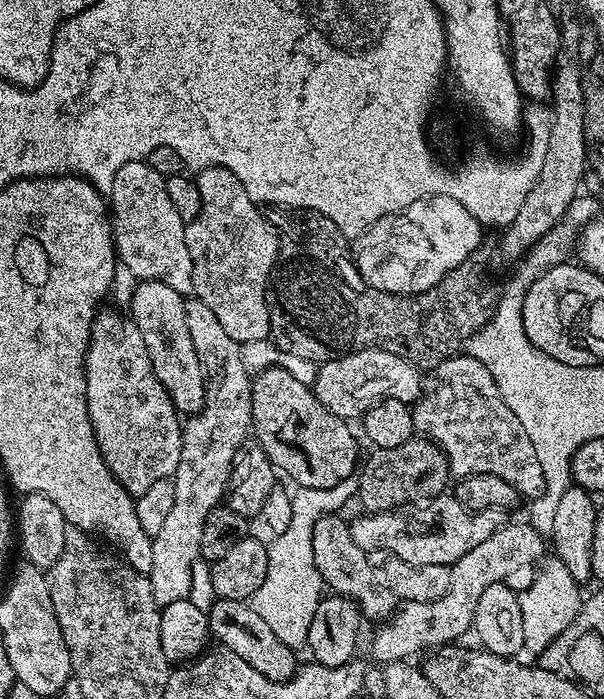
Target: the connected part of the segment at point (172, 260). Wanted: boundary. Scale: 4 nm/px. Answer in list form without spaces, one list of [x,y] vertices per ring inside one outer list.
[[[147,160],[126,162],[126,166],[122,166],[122,170],[118,170],[114,174],[114,182],[110,193],[110,219],[112,221],[112,240],[116,244],[116,255],[119,263],[123,267],[125,264],[136,275],[135,279],[137,281],[153,280],[154,282],[164,282],[166,286],[170,286],[170,290],[178,290],[181,294],[192,292],[192,259],[190,258],[190,250],[186,250],[186,234],[184,233],[186,221],[180,217],[178,210],[174,210],[174,206],[170,202],[170,194],[166,194],[166,177],[158,170],[154,170],[154,166],[150,166]]]

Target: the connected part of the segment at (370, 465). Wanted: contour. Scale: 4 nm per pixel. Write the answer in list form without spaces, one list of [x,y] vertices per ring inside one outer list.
[[[419,434],[413,435],[411,440],[407,440],[406,442],[402,442],[402,446],[390,446],[389,448],[377,448],[375,451],[371,453],[373,456],[369,458],[368,461],[363,461],[362,467],[358,472],[359,479],[359,491],[358,491],[358,500],[361,500],[364,503],[363,511],[365,513],[370,512],[390,512],[393,510],[403,509],[405,506],[412,506],[408,504],[416,504],[421,500],[421,502],[427,502],[430,500],[435,500],[437,496],[441,495],[445,491],[444,487],[447,486],[448,480],[450,484],[450,473],[448,470],[448,459],[446,458],[446,454],[441,450],[441,448],[436,445],[433,440],[429,440]]]

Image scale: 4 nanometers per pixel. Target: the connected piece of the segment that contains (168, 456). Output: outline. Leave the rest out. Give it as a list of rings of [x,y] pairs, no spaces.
[[[97,311],[84,359],[86,402],[96,444],[109,472],[133,498],[154,482],[175,477],[180,461],[182,420],[158,382],[138,326],[116,312]]]

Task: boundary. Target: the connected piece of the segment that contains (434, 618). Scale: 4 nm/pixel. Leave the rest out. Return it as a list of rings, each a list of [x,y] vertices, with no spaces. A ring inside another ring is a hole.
[[[505,523],[486,542],[474,546],[470,554],[462,554],[455,564],[451,565],[450,586],[446,594],[437,600],[426,602],[407,601],[399,610],[392,613],[387,622],[379,625],[380,633],[372,640],[372,656],[381,660],[381,665],[387,666],[397,662],[407,661],[408,656],[415,654],[419,648],[427,644],[448,646],[459,636],[464,636],[468,631],[473,631],[476,624],[476,611],[478,598],[482,593],[495,584],[505,584],[513,592],[519,594],[535,581],[537,567],[546,556],[546,540],[540,537],[536,528],[528,524]]]

